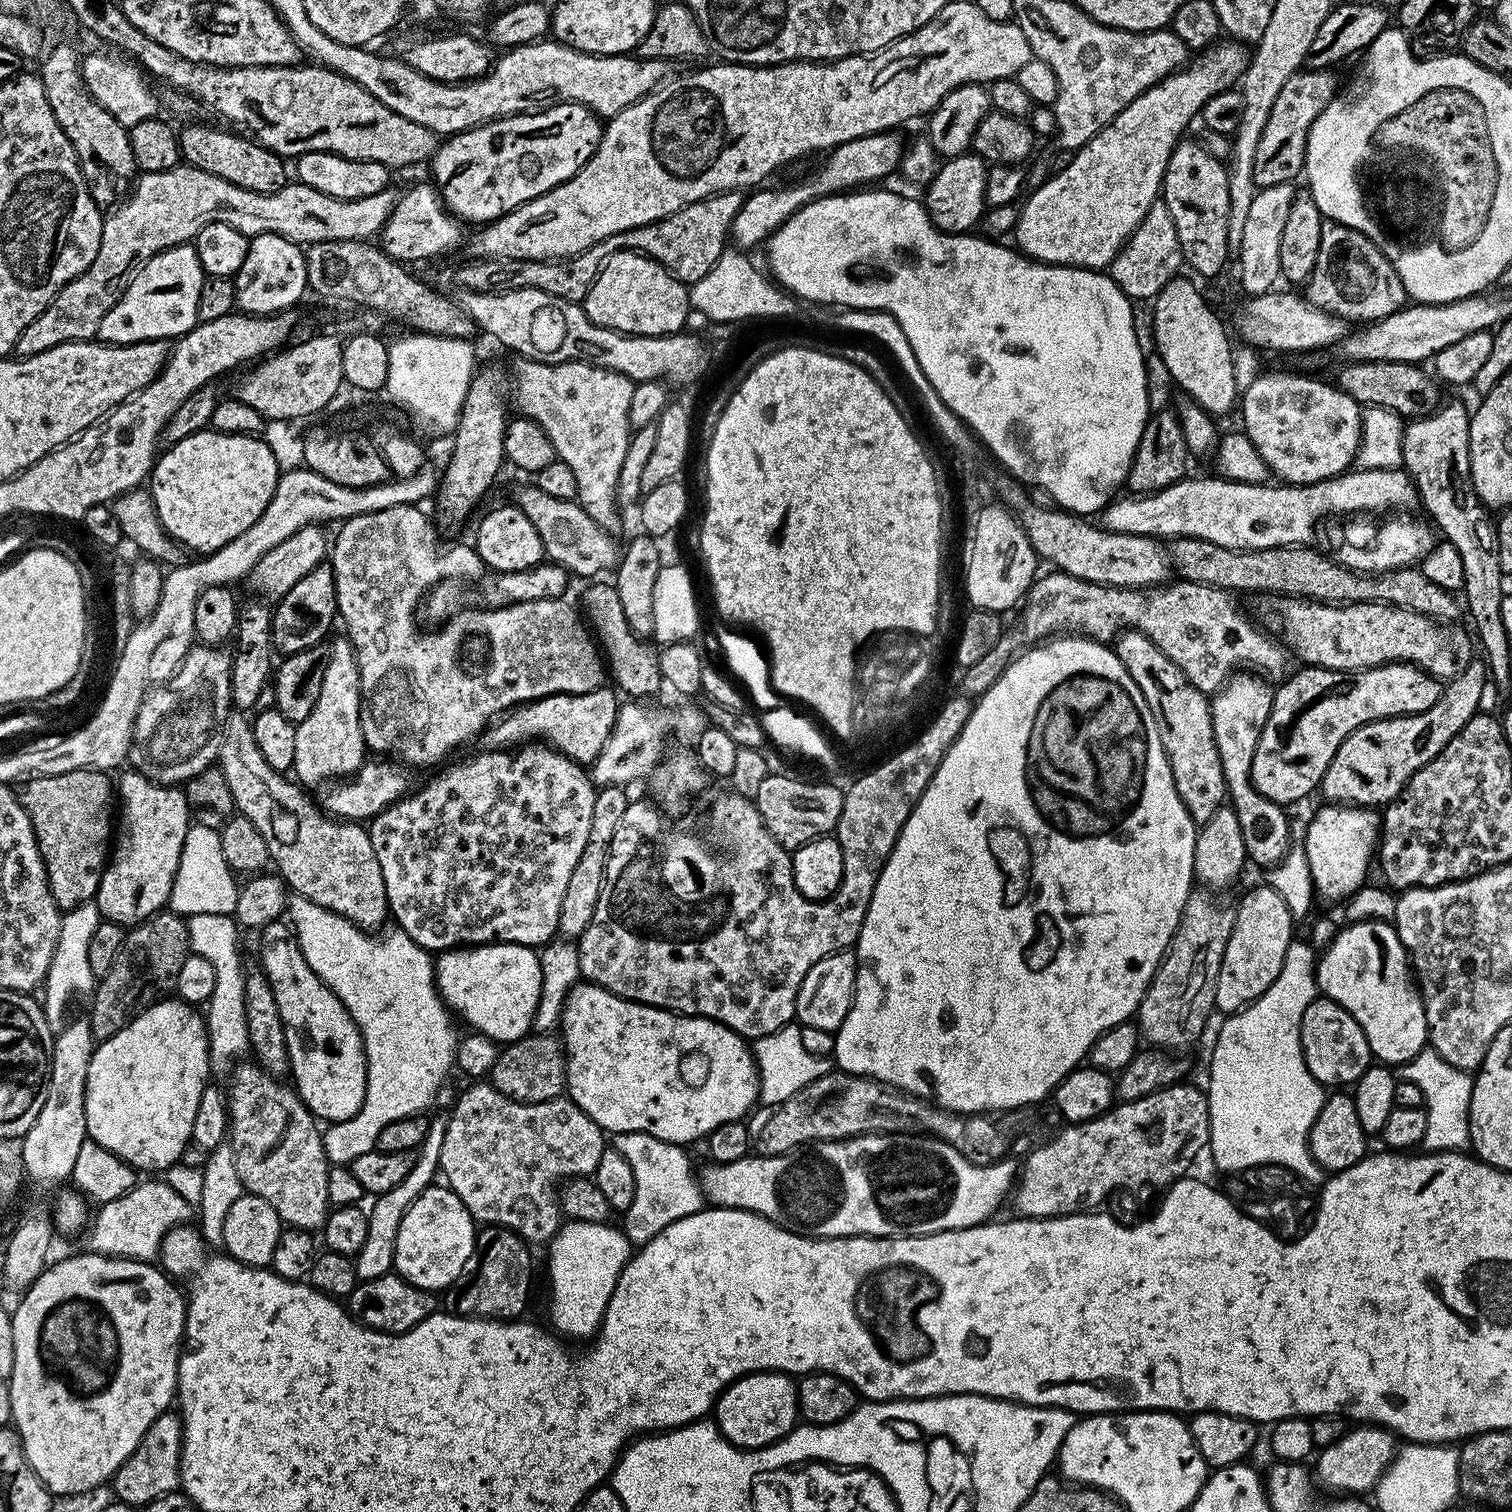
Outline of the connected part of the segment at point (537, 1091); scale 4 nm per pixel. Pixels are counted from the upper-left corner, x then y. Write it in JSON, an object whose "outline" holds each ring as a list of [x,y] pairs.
{"outline":[[[529,1034],[512,1044],[503,1045],[498,1062],[494,1062],[490,1073],[490,1082],[506,1098],[523,1104],[537,1104],[555,1100],[565,1091],[568,1083],[568,1061],[564,1054],[564,1045],[552,1036]]]}

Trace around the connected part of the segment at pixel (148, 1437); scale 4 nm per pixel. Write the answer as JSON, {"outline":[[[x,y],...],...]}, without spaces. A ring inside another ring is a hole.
{"outline":[[[169,1410],[162,1413],[142,1434],[142,1442],[122,1462],[122,1466],[112,1475],[110,1489],[117,1501],[129,1504],[133,1510],[143,1509],[145,1504],[154,1502],[166,1494],[180,1488],[180,1455],[184,1445],[184,1422],[175,1411]]]}

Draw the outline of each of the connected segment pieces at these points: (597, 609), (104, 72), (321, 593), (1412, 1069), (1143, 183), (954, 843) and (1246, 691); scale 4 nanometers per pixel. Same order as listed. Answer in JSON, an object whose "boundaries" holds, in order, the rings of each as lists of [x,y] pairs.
{"boundaries":[[[[598,580],[590,585],[582,594],[583,613],[587,618],[589,627],[597,643],[603,650],[609,675],[618,684],[617,689],[632,695],[632,698],[644,698],[640,696],[652,696],[663,689],[661,678],[660,657],[657,647],[637,636],[630,630],[626,614],[623,613],[622,602],[619,601],[618,592],[613,583],[608,584]]],[[[111,51],[92,52],[80,61],[80,73],[90,90],[90,94],[123,128],[138,126],[138,122],[146,122],[157,115],[160,100],[152,89],[153,81],[146,75],[144,68],[124,54],[113,54]]],[[[331,563],[320,564],[302,582],[275,601],[272,613],[272,647],[281,657],[293,656],[302,650],[321,647],[329,639],[332,623],[337,623],[336,583]]],[[[1425,1050],[1410,1062],[1399,1065],[1400,1080],[1409,1080],[1422,1090],[1424,1113],[1426,1114],[1426,1134],[1423,1147],[1430,1152],[1458,1152],[1469,1147],[1470,1126],[1470,1094],[1472,1093],[1473,1077],[1467,1072],[1450,1066],[1437,1052]]],[[[1232,38],[1225,39],[1225,41],[1225,44],[1222,44],[1223,42],[1216,42],[1204,48],[1199,53],[1198,58],[1200,60],[1193,59],[1183,70],[1173,72],[1172,75],[1164,80],[1160,80],[1150,90],[1138,94],[1138,98],[1134,98],[1134,102],[1130,102],[1130,106],[1126,106],[1126,110],[1119,112],[1097,136],[1090,138],[1088,142],[1079,148],[1074,162],[1070,162],[1070,166],[1066,170],[1050,175],[1044,184],[1031,189],[1027,198],[1023,201],[1023,204],[1025,203],[1024,206],[1022,204],[1022,207],[1019,209],[1019,216],[1014,229],[1014,236],[1016,236],[1016,241],[1014,241],[1015,247],[1030,259],[1040,260],[1044,264],[1064,264],[1068,268],[1091,268],[1093,270],[1107,269],[1108,265],[1112,263],[1112,259],[1119,254],[1120,248],[1128,241],[1129,236],[1132,235],[1132,231],[1142,222],[1142,218],[1146,218],[1146,210],[1150,210],[1150,206],[1157,203],[1164,183],[1164,171],[1170,162],[1170,154],[1177,144],[1180,143],[1185,133],[1187,133],[1184,131],[1187,130],[1188,123],[1192,119],[1195,121],[1199,117],[1201,108],[1203,108],[1205,102],[1210,97],[1219,92],[1229,91],[1239,81],[1240,77],[1244,75],[1244,70],[1248,67],[1250,59],[1249,49],[1243,43],[1237,42]]],[[[1065,634],[1021,652],[1002,674],[1002,678],[998,678],[998,682],[994,682],[994,686],[990,686],[990,690],[986,690],[984,695],[975,701],[962,734],[958,734],[954,746],[950,746],[946,758],[942,758],[930,786],[926,786],[926,790],[920,801],[914,806],[910,818],[906,818],[906,826],[902,826],[894,850],[890,854],[886,866],[880,871],[878,886],[874,886],[874,898],[870,898],[870,910],[866,910],[866,918],[862,922],[860,936],[854,945],[856,993],[852,999],[850,1014],[846,1014],[846,1022],[842,1022],[839,1032],[835,1033],[834,1060],[839,1071],[852,1072],[856,1076],[869,1076],[871,1080],[880,1080],[883,1084],[893,1084],[901,1092],[910,1092],[922,1100],[937,1104],[948,1112],[961,1114],[1004,1114],[1009,1110],[1017,1110],[1028,1105],[1039,1105],[1041,1102],[1047,1101],[1055,1093],[1062,1078],[1081,1067],[1093,1042],[1103,1032],[1131,1021],[1139,1013],[1142,998],[1166,954],[1170,938],[1174,934],[1174,930],[1178,930],[1178,918],[1182,918],[1182,906],[1186,906],[1186,898],[1194,891],[1192,867],[1194,866],[1194,842],[1197,831],[1198,825],[1190,818],[1186,806],[1182,806],[1182,798],[1178,798],[1170,762],[1162,750],[1162,738],[1158,738],[1158,726],[1154,722],[1154,714],[1150,714],[1150,706],[1146,702],[1146,698],[1142,698],[1142,690],[1138,690],[1138,686],[1134,686],[1134,678],[1130,678],[1126,666],[1122,666],[1115,651],[1107,643],[1089,640],[1075,634]]],[[[1247,670],[1229,676],[1220,691],[1211,697],[1214,742],[1218,746],[1218,758],[1222,758],[1222,774],[1226,782],[1227,803],[1238,814],[1238,827],[1242,829],[1242,842],[1246,842],[1249,861],[1261,870],[1267,870],[1284,856],[1290,843],[1290,823],[1281,805],[1266,794],[1258,794],[1252,784],[1254,750],[1258,750],[1258,738],[1270,718],[1274,688],[1265,677]]]]}

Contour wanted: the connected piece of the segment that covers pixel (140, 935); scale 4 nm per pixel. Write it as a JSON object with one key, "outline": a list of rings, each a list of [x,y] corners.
{"outline":[[[161,910],[155,916],[135,925],[125,935],[122,950],[114,958],[114,966],[99,979],[93,989],[92,1010],[88,1014],[92,1037],[97,1043],[118,1034],[134,1018],[142,1015],[151,1004],[173,995],[182,962],[190,955],[188,922],[185,917],[169,910]]]}

